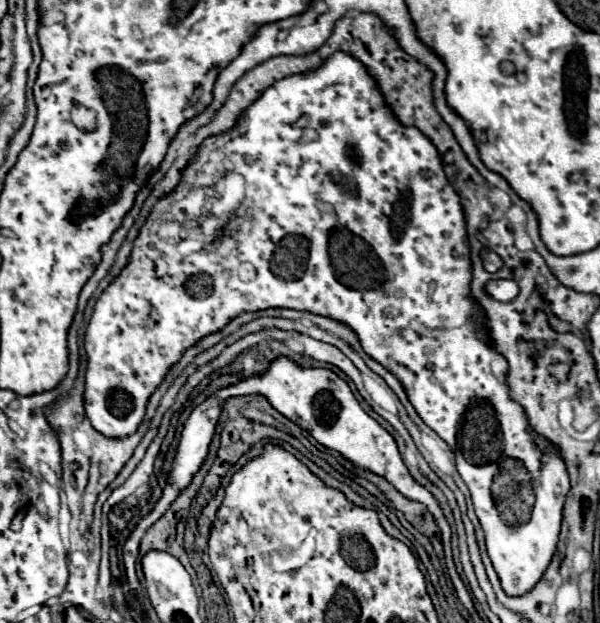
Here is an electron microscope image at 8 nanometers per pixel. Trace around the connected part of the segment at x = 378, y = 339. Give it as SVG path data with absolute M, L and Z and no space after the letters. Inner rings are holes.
M335 52L335 54L331 54L327 60L323 60L323 64L321 66L317 66L315 70L309 70L309 72L303 72L303 74L291 74L291 76L287 76L287 78L281 78L281 80L277 80L275 84L271 84L241 116L239 116L239 120L237 120L237 124L233 126L233 130L229 130L228 132L225 132L225 134L219 134L217 136L211 136L208 137L203 141L203 143L200 145L203 146L203 150L205 152L201 152L199 156L197 156L197 160L199 160L199 164L203 164L203 166L199 166L197 168L197 172L195 172L195 168L191 166L191 178L193 178L193 184L191 184L191 188L187 190L187 194L183 194L183 196L179 196L179 200L175 198L175 200L171 200L171 196L169 194L162 197L156 204L159 204L161 200L163 200L163 208L167 206L167 204L173 204L171 206L171 222L169 222L169 232L171 232L171 237L173 239L177 238L178 231L179 231L179 221L181 218L178 218L181 216L183 211L186 211L192 215L197 216L198 213L200 214L201 210L199 209L201 206L199 204L205 204L206 199L208 198L214 198L216 195L216 191L214 190L215 184L217 183L217 180L220 179L220 177L224 176L226 173L225 164L233 164L233 166L241 166L243 165L243 168L239 168L239 172L245 176L245 186L247 186L247 190L245 190L245 202L241 204L241 208L237 210L237 218L241 218L241 226L239 228L235 228L235 230L227 230L225 232L225 236L223 238L219 238L217 242L213 242L209 248L203 248L203 250L199 250L197 254L191 254L191 256L179 256L179 252L173 252L173 246L171 246L170 242L167 242L161 234L157 234L157 230L155 232L149 232L149 224L155 224L155 228L157 228L157 224L161 224L157 218L149 218L149 220L146 220L144 225L142 226L141 230L139 230L139 236L135 238L135 242L133 242L133 250L131 250L131 256L129 256L129 262L125 264L125 268L121 270L121 274L117 276L117 278L113 278L111 280L111 284L103 290L103 294L97 298L97 302L95 302L95 308L93 308L93 316L91 316L91 320L89 320L89 326L87 326L87 330L85 330L85 340L83 340L83 346L85 346L85 352L87 352L87 370L85 370L85 390L83 390L83 408L85 408L85 414L87 414L87 418L89 418L89 422L93 424L93 428L95 430L101 430L101 434L105 434L105 436L113 436L113 438L123 438L125 434L133 434L133 430L137 430L137 426L141 424L141 420L143 420L143 416L145 416L145 404L147 404L147 400L149 400L149 396L155 392L155 388L163 382L163 378L165 378L165 374L167 374L167 370L169 370L169 366L171 364L175 364L179 358L181 358L181 354L183 354L183 350L185 348L189 348L189 346L193 346L199 338L203 338L203 336L207 336L207 334L211 334L211 332L217 332L217 330L221 330L233 316L237 316L239 312L255 312L255 310L263 310L263 308L295 308L295 310L307 310L307 312L313 312L313 314L321 314L321 316L329 316L329 318L333 318L333 320L339 320L339 322L345 322L347 326L351 326L355 332L357 332L357 336L359 336L359 340L361 340L361 346L365 348L365 352L371 356L371 358L375 358L377 362L381 362L389 372L393 372L393 374L397 374L397 378L401 380L401 384L405 386L405 392L407 392L407 396L409 396L409 400L413 402L413 406L415 406L415 410L419 412L419 416L423 418L423 422L429 426L429 428L433 428L447 444L449 444L449 448L455 452L455 456L457 456L457 470L459 470L459 474L461 474L461 478L463 478L463 482L467 484L467 488L471 490L471 498L473 498L473 506L475 506L475 512L477 512L477 518L479 518L479 522L481 522L481 526L483 526L483 530L485 530L485 540L487 540L487 552L489 552L489 558L491 558L491 562L493 562L493 566L495 566L495 570L497 570L497 574L499 574L499 580L501 580L501 586L503 586L503 590L509 594L509 596L519 596L519 594L525 594L525 592L529 592L535 584L537 584L537 580L541 578L541 574L547 570L547 566L549 566L549 562L551 562L551 558L553 558L553 554L555 554L555 546L557 546L557 536L559 536L559 526L561 526L561 516L563 516L563 502L565 502L565 496L567 496L567 492L569 492L569 474L567 474L567 468L565 468L565 462L563 462L563 458L561 458L561 452L559 452L559 448L553 444L553 442L549 442L547 438L543 438L543 436L539 436L539 434L535 434L533 430L531 430L531 426L529 426L529 422L527 422L527 414L525 414L525 410L523 410L523 406L519 404L519 402L515 402L511 396L509 396L509 386L507 386L507 370L509 370L509 364L507 364L507 360L497 352L497 350L493 350L493 342L491 342L491 336L489 336L489 328L485 326L485 318L483 318L483 314L481 314L481 310L475 306L475 300L469 296L471 294L471 278L473 278L473 274L471 274L471 246L469 246L469 238L467 238L467 228L465 228L465 212L463 212L463 208L461 208L461 202L459 202L459 194L457 194L457 190L453 188L453 184L447 180L447 176L445 176L445 170L443 170L443 162L441 162L441 156L439 156L439 152L437 152L437 148L435 148L435 144L419 130L419 128L413 128L413 126L403 126L399 120L397 120L397 116L393 114L393 108L385 102L385 98L383 98L383 94L381 94L381 90L379 90L379 86L377 86L377 82L375 82L375 78L369 74L369 70L367 70L367 66L359 60L359 58L355 58L353 54L349 54L349 52ZM305 128L315 128L317 130L317 140L313 140L313 142L301 142L301 132L305 130ZM333 176L337 176L337 180L341 180L341 176L343 178L349 178L349 182L353 182L355 186L357 186L357 194L353 194L353 192L345 192L335 180L333 180ZM243 262L249 262L251 264L251 268L253 268L253 272L249 274L249 272L245 272L243 268L241 268L241 264ZM507 456L515 456L515 458L519 458L523 464L525 464L525 468L533 474L533 482L535 482L535 498L537 498L537 502L535 502L535 506L533 506L533 514L531 514L531 520L527 522L527 524L521 524L521 526L509 526L503 518L501 518L501 512L497 510L497 506L495 506L495 502L493 502L493 498L491 498L491 494L489 494L489 482L493 480L493 474L497 472L497 466L499 466L499 462L501 460L505 460Z

